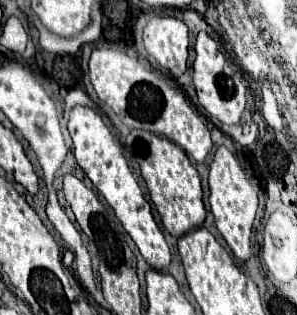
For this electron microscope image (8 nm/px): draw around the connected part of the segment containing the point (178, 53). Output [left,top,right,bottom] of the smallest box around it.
[143,17,189,77]

